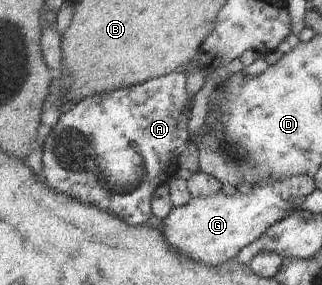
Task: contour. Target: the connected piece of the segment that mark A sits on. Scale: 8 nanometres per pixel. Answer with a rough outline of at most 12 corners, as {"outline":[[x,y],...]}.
{"outline":[[186,75],[101,93],[43,144],[49,187],[133,226],[203,129]]}

